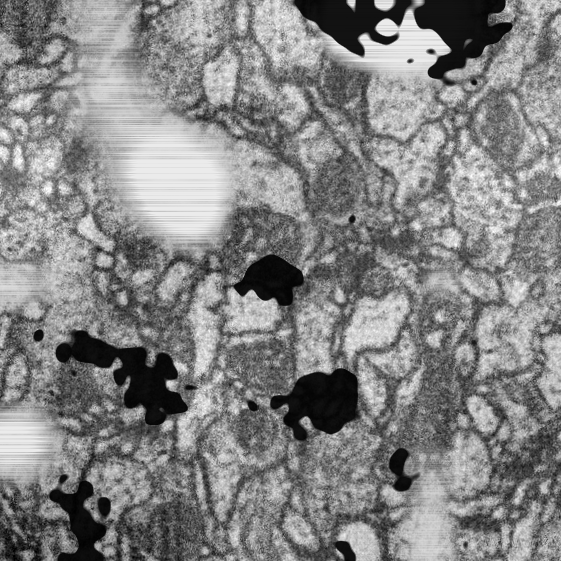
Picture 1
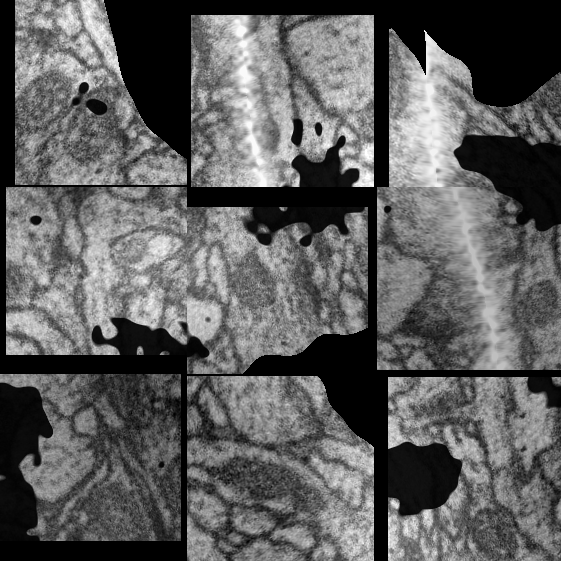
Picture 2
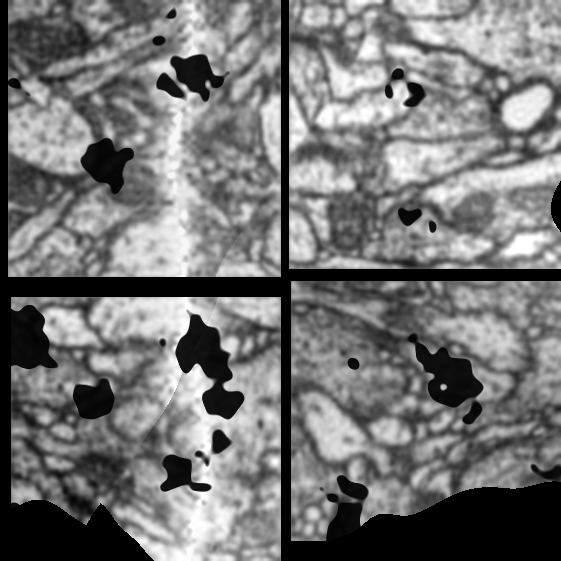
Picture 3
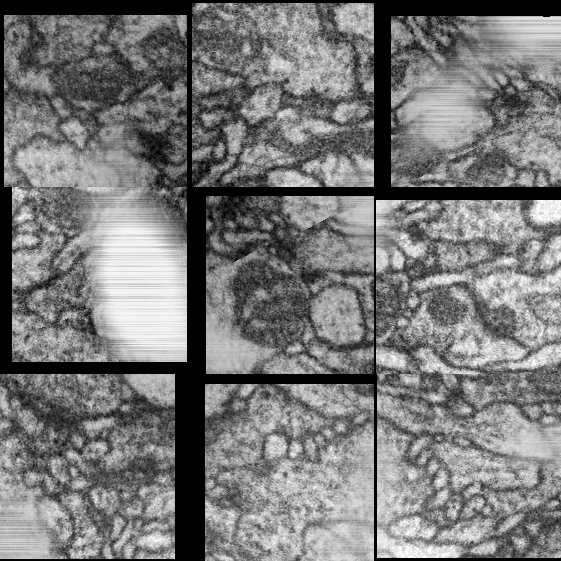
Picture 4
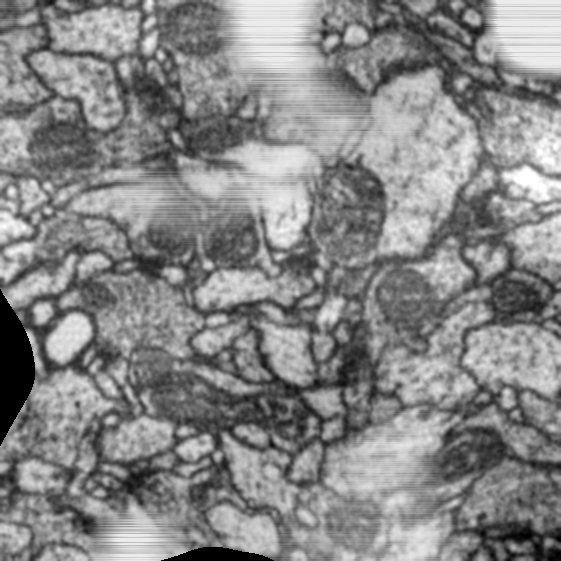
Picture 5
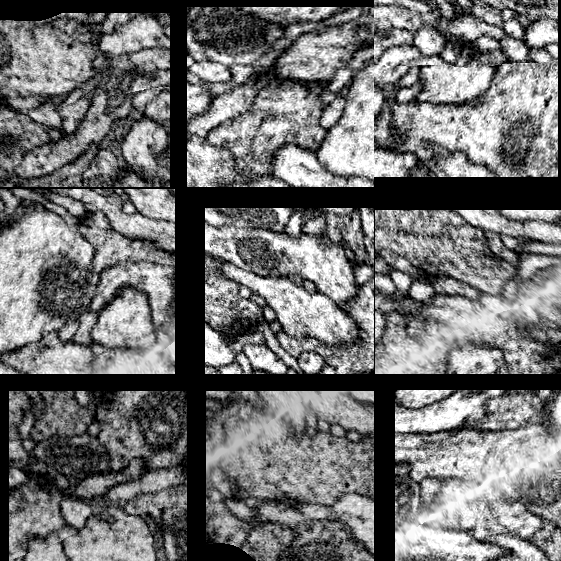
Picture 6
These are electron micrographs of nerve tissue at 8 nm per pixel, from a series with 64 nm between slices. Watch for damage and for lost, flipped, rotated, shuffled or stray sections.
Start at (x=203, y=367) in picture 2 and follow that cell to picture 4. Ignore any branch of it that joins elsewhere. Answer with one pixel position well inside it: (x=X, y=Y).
(x=560, y=247)

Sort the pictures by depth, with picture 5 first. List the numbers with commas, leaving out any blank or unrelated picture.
5, 1, 4, 3, 6, 2

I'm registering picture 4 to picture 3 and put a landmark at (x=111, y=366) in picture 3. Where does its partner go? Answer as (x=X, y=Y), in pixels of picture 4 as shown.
(x=150, y=383)

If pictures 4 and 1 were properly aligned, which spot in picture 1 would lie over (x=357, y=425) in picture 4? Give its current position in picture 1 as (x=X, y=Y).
(x=136, y=318)

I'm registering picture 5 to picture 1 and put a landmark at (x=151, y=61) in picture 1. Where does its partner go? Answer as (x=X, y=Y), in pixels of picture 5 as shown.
(x=520, y=113)

